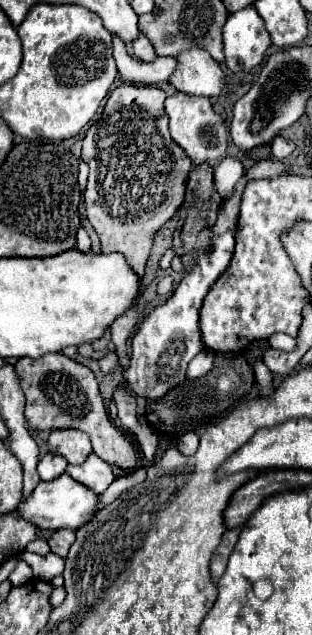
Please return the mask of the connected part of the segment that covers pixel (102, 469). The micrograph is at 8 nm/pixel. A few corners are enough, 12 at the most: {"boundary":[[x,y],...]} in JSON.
{"boundary":[[94,452],[66,474],[102,494],[116,480],[112,466]]}

